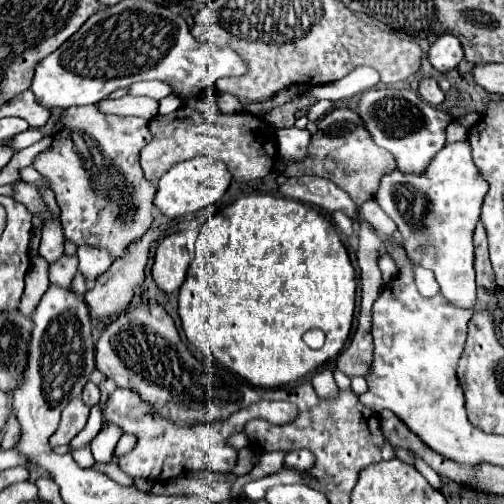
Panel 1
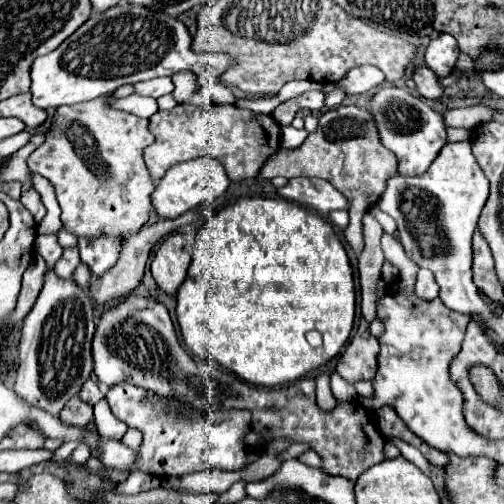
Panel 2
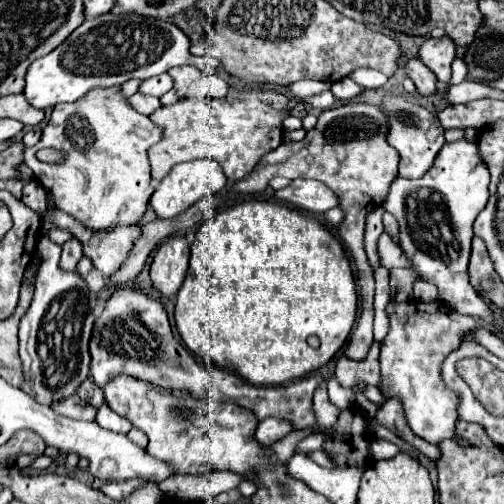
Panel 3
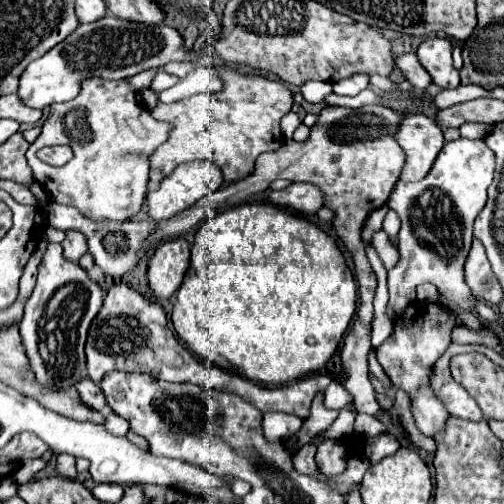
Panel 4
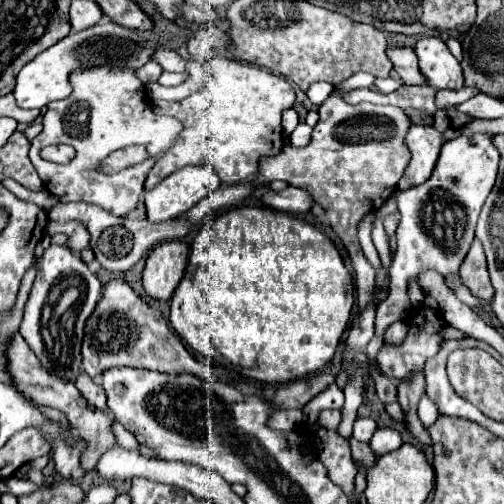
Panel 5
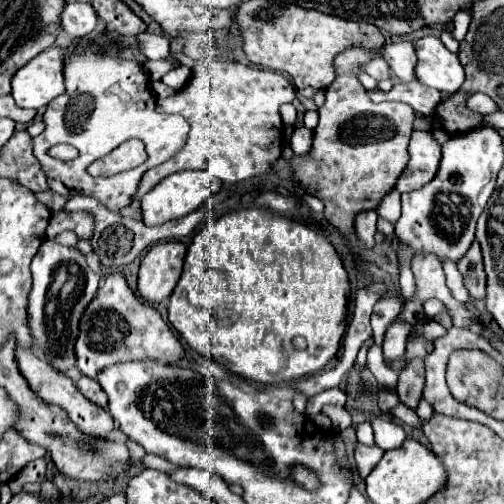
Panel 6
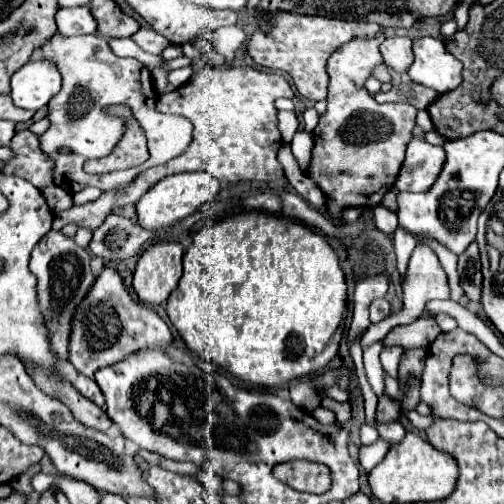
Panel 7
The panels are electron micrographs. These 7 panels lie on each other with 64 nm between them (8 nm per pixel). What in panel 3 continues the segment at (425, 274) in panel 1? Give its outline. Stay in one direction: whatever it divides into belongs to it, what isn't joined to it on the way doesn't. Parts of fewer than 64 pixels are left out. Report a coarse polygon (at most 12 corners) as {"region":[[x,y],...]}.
{"region":[[424,278],[414,282],[414,298],[434,302],[438,288]]}

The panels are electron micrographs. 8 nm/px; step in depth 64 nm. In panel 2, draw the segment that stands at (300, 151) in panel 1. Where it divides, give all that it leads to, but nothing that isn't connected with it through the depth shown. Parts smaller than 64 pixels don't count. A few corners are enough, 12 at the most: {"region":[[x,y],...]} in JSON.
{"region":[[292,126],[282,128],[280,146],[286,150],[300,148],[306,140],[306,130]]}

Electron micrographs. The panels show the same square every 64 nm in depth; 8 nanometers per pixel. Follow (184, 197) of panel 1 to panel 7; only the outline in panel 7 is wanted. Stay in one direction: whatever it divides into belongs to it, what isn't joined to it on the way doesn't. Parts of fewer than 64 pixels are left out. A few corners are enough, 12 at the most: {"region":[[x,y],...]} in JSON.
{"region":[[208,172],[172,174],[136,204],[146,230],[172,226],[220,192]]}

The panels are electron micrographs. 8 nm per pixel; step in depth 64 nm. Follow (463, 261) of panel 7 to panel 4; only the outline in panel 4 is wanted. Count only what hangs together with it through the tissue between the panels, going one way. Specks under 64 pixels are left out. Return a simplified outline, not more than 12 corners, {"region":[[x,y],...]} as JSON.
{"region":[[478,238],[466,260],[466,284],[498,306],[502,288]]}

